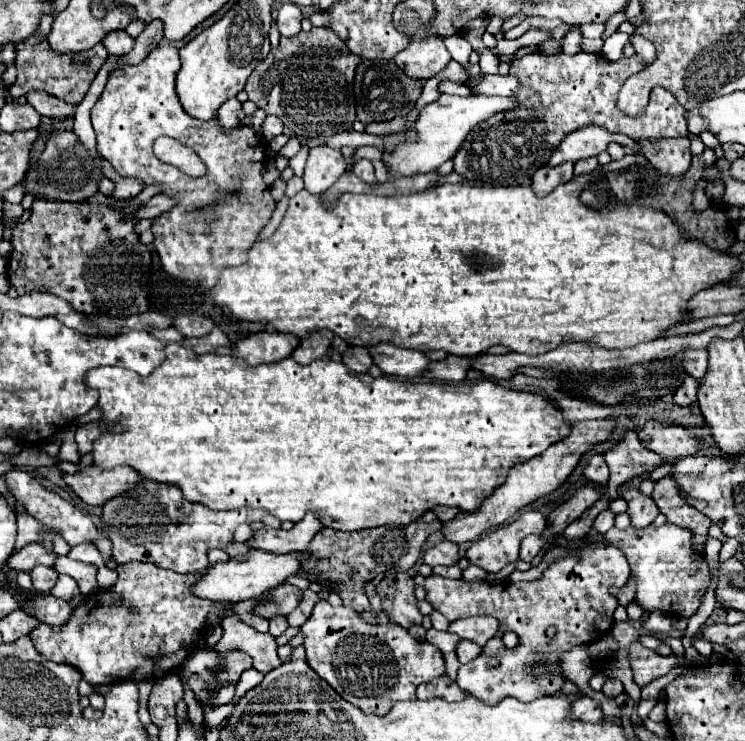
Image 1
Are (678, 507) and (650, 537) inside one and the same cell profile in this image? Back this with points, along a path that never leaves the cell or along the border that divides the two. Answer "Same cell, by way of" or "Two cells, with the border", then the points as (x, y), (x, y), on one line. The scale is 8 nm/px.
Two cells, with the border (668, 522), (674, 523), (674, 526), (691, 530), (693, 536), (692, 550), (695, 550), (698, 554), (704, 552)

